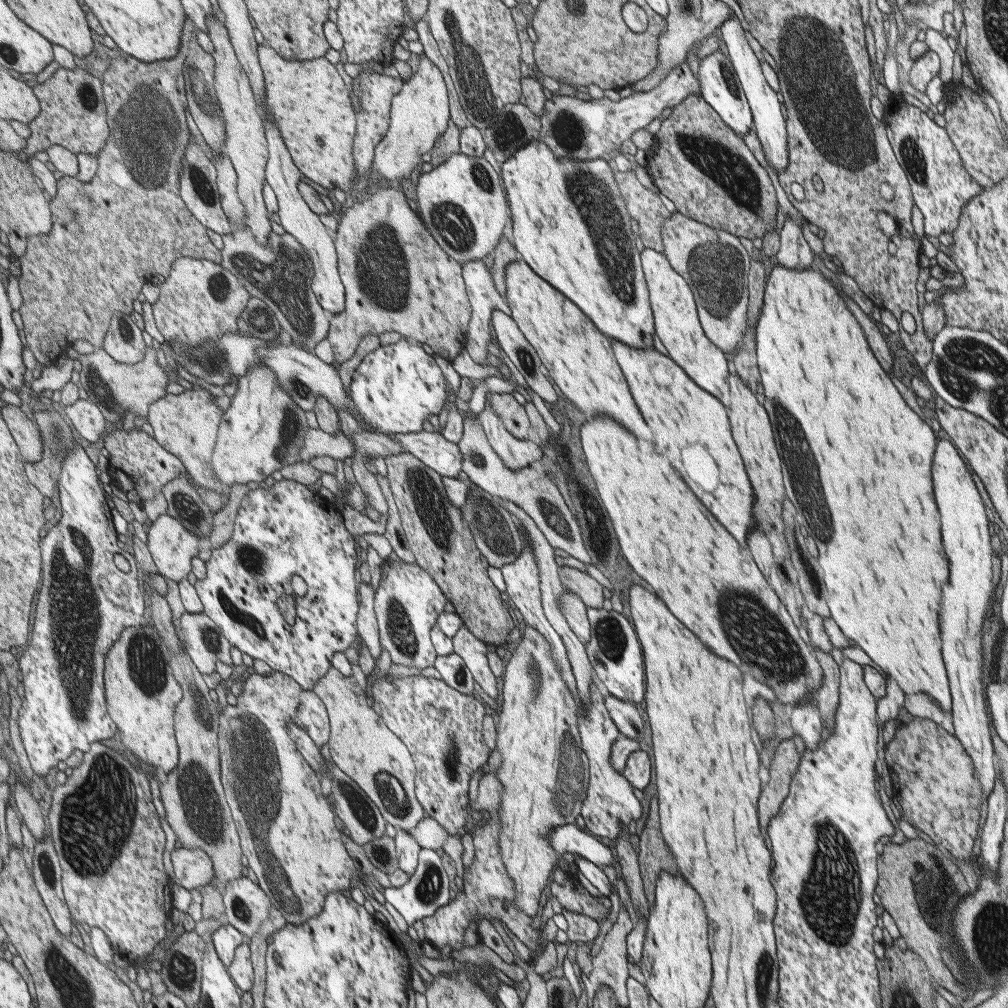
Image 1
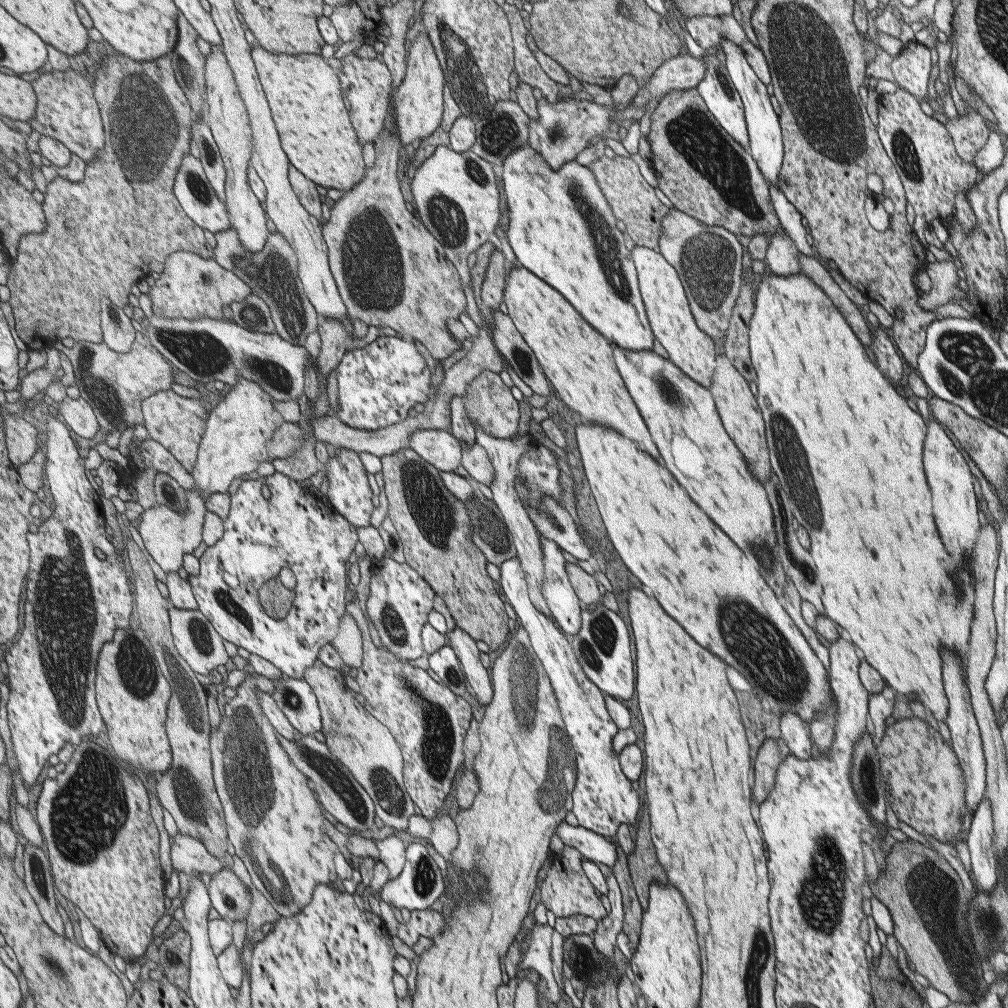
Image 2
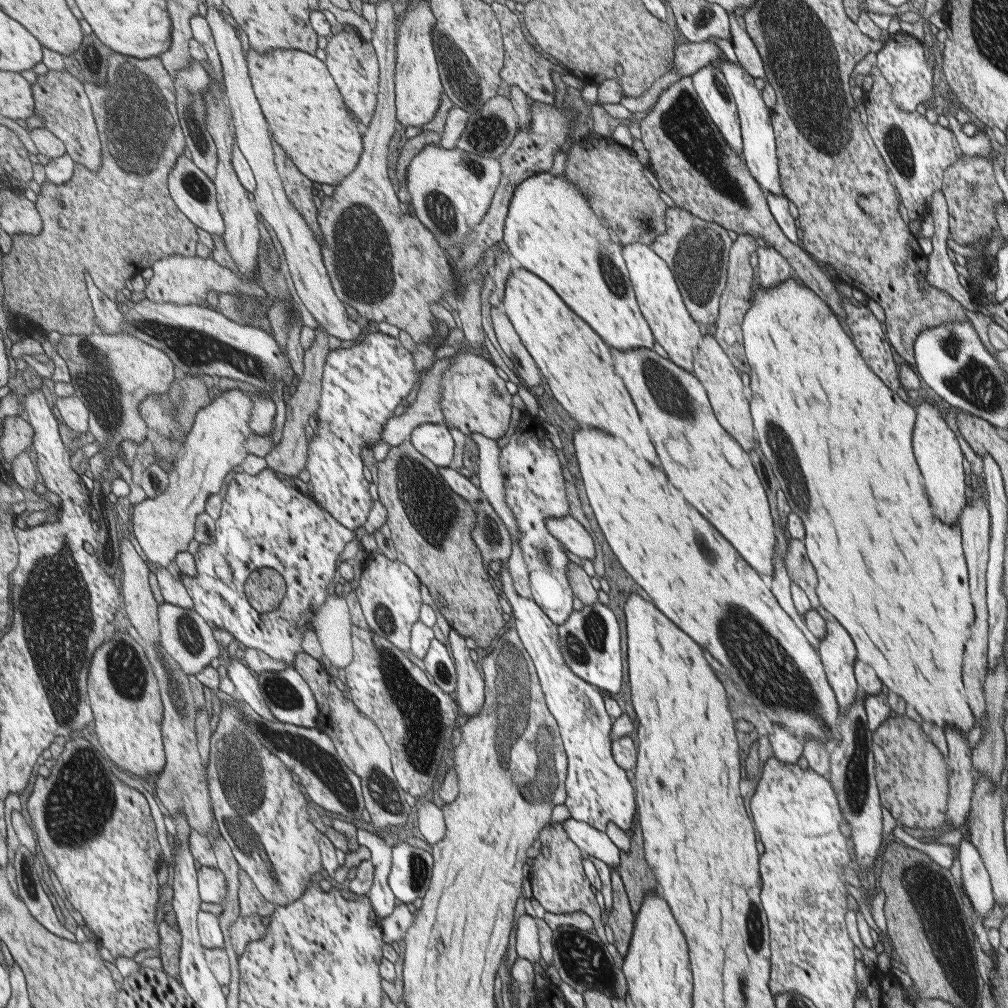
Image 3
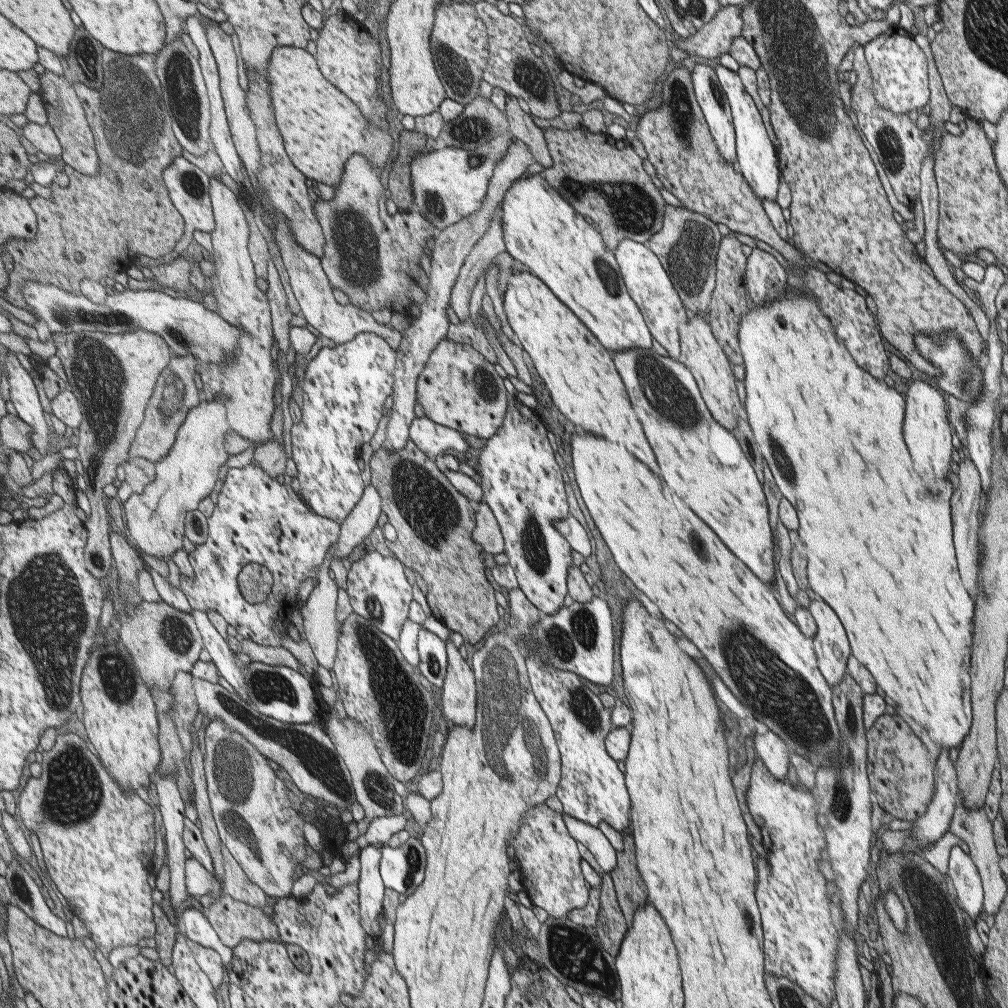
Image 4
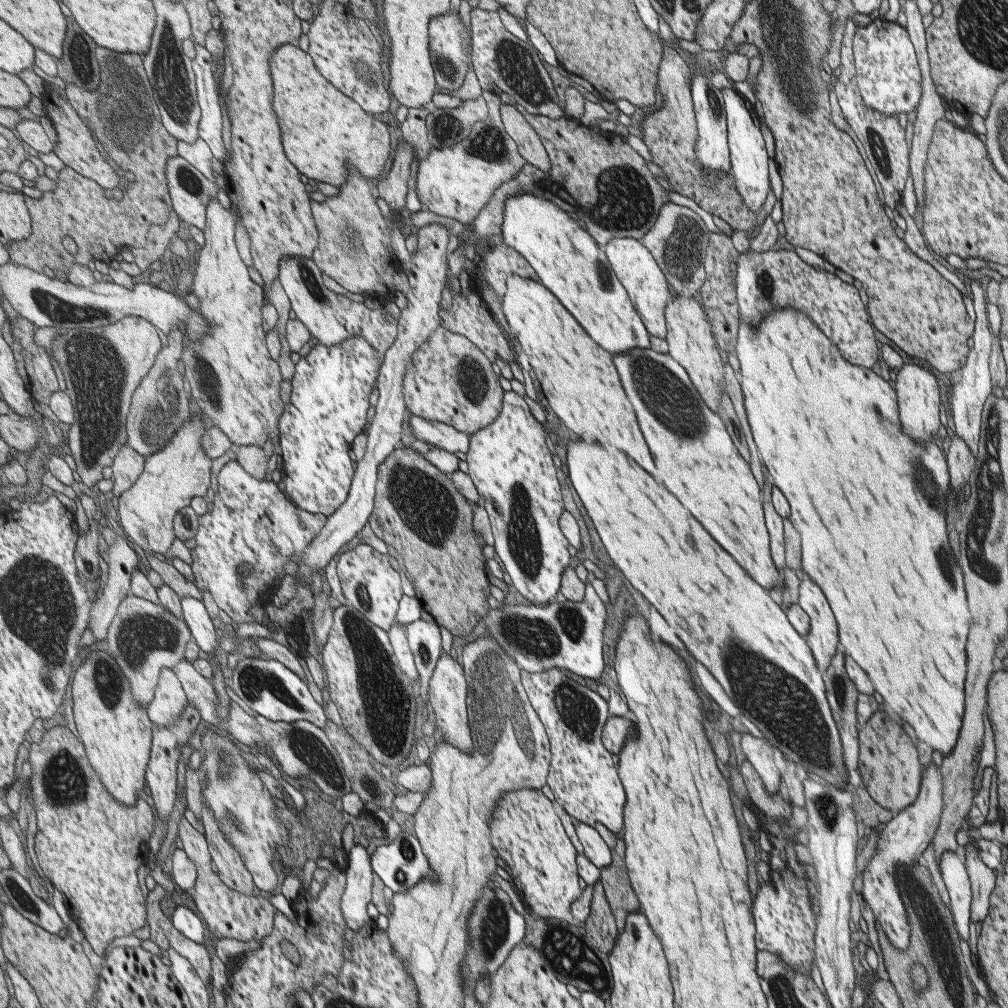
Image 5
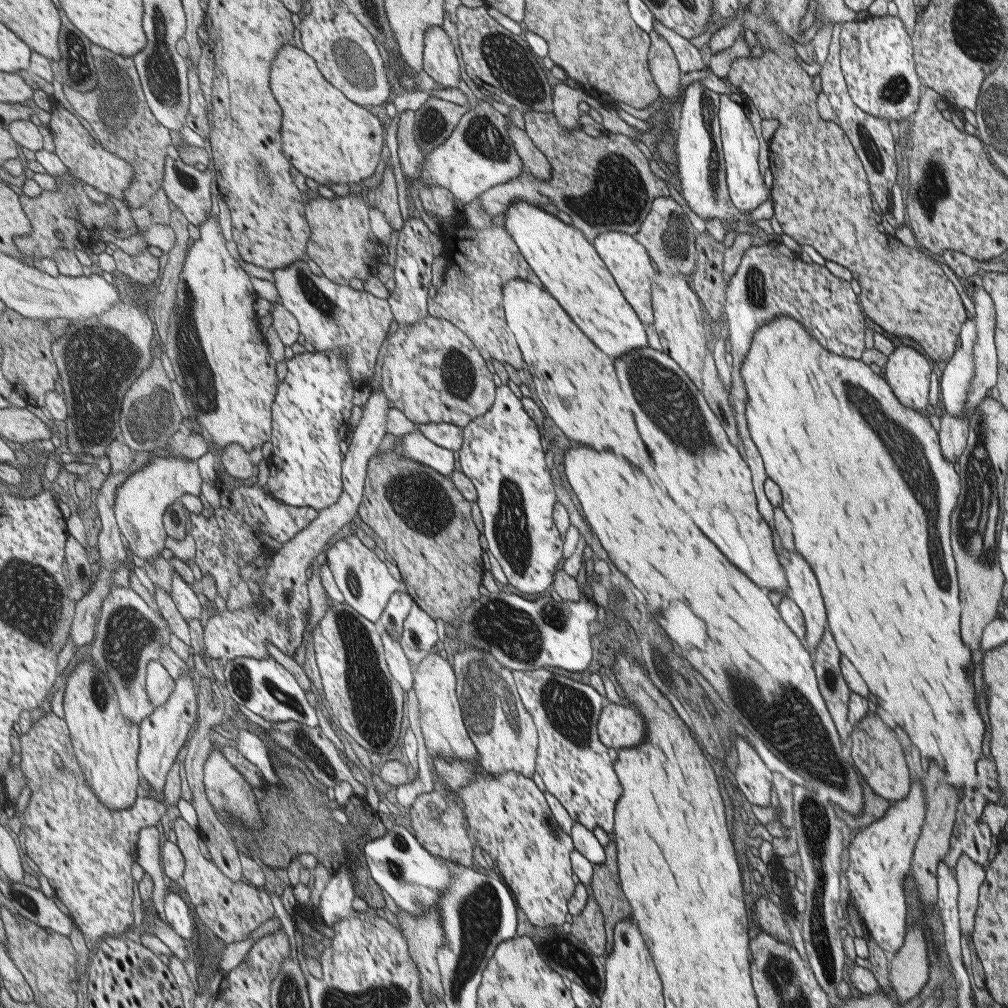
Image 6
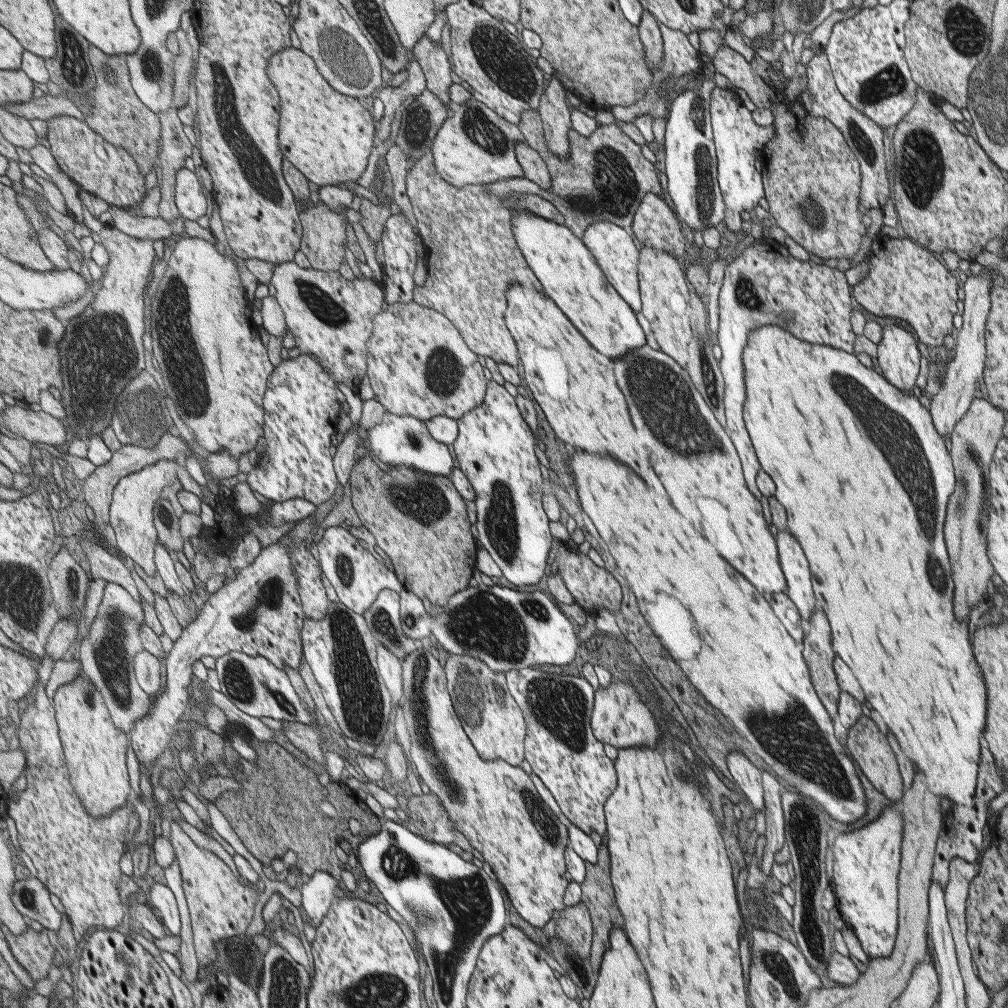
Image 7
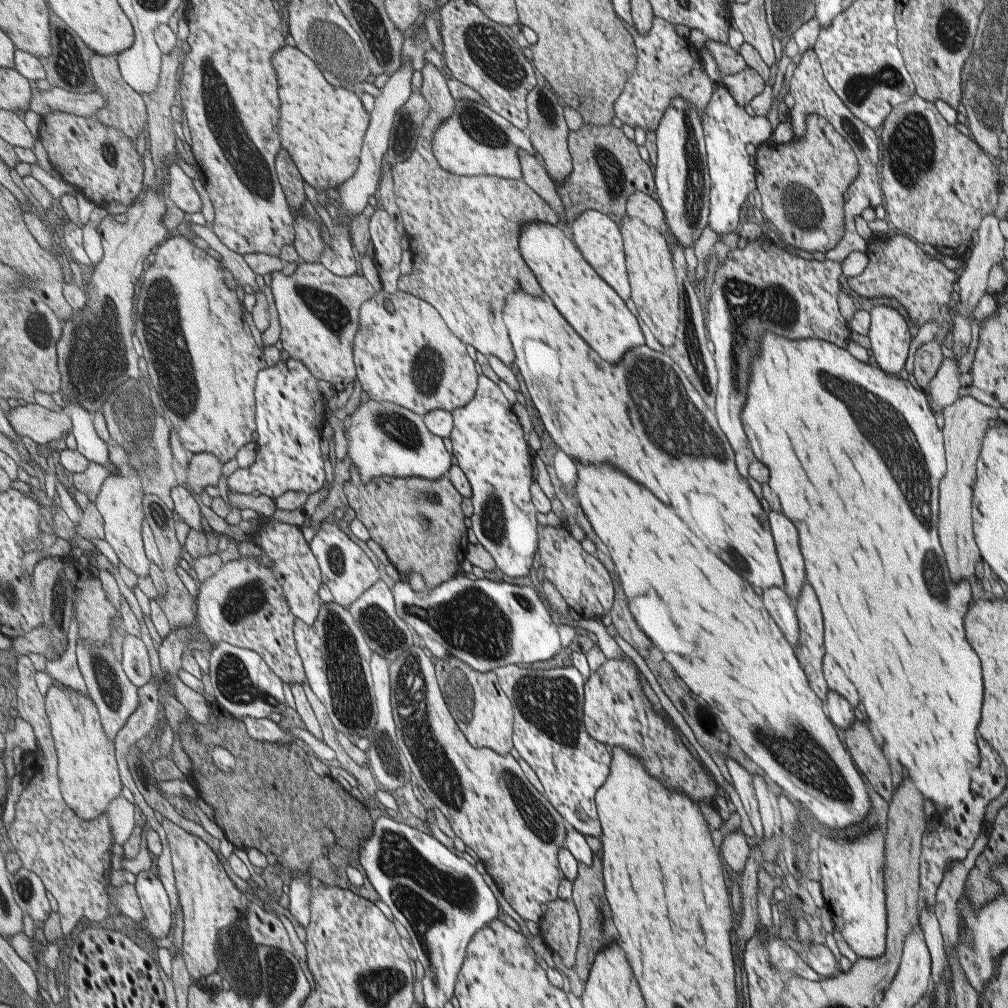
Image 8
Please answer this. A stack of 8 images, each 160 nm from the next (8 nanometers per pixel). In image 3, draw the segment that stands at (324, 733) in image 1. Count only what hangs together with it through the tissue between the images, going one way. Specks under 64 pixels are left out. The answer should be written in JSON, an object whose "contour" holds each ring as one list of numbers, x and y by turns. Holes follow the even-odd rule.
{"contour":[[289,666,281,672,255,674,277,720,305,728,318,726,318,700,295,666]]}

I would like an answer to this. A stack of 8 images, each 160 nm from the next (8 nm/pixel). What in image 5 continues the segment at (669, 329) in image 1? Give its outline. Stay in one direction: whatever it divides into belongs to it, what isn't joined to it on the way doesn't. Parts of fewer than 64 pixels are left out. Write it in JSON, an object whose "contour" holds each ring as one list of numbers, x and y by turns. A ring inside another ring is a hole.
{"contour":[[613,238,607,244,601,246,611,266,613,274,626,290,627,296,639,314,641,322,645,324,647,332,651,336,665,339,665,320,663,309,668,302,673,302,680,294,671,288,664,270,658,267,653,254,651,254,642,243,634,238]]}

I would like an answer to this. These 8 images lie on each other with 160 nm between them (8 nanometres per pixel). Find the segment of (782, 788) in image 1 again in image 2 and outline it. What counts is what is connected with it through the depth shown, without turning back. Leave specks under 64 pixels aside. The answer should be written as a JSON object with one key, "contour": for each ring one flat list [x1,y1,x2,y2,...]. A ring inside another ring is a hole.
{"contour":[[767,737,759,747,758,757,755,758,754,762,756,781,754,782,753,798,756,806,765,801,766,793,771,791,775,785,776,768,782,759,775,739]]}

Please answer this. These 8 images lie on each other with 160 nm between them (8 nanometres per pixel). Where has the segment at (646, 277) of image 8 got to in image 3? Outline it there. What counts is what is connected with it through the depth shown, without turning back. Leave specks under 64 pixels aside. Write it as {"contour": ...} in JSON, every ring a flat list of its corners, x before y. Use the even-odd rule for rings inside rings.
{"contour":[[707,329,706,331,707,336,699,342,697,352,693,352,693,366,691,366,693,371,691,374,705,387,710,406,713,408,719,424,727,426,727,434,731,434,737,440,737,444,741,444,743,450,749,452,749,450,753,450,753,425,751,424,749,401,741,391,743,386,741,385,740,374,711,336,710,330]]}

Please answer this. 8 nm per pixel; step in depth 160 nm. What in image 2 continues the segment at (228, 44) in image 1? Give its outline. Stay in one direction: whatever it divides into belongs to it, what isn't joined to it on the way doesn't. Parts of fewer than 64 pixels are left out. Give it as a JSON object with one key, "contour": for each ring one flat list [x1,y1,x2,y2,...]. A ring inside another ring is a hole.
{"contour":[[212,45,212,53,207,57,205,69,207,85,207,102,210,111,206,114,209,127,220,146,220,154,224,158,227,169,226,193,228,212,231,216,232,228,237,229,239,238,248,251,262,251,271,234,267,228,267,212,261,206,261,199,251,188,248,174,251,154,254,151,254,132,249,120,249,111,240,93,235,73,229,64,222,46]]}

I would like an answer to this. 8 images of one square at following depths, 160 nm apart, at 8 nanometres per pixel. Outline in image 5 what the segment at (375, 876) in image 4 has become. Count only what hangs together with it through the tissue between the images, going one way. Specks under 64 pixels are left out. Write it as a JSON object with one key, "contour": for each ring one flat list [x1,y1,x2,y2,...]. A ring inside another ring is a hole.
{"contour":[[354,845,348,856,349,863,345,872,348,881,342,898,342,909,351,932,357,932,371,922,367,912,373,900,375,884,371,856,367,848,361,845]]}

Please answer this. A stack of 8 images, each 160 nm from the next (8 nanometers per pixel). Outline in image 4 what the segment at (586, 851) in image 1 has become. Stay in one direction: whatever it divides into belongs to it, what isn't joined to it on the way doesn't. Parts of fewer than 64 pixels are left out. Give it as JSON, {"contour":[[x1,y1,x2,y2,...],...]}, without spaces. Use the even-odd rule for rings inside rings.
{"contour":[[565,814,564,819,571,836,588,848,600,869,604,873,613,871,616,851,609,845,605,836,596,827,591,827,587,822,582,822,569,814]]}

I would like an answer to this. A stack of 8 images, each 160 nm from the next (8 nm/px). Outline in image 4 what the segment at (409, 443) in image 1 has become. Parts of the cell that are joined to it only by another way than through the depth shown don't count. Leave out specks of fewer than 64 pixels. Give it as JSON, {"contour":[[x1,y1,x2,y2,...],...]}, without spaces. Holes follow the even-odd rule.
{"contour":[[417,417,410,428,410,439,431,459,445,456,447,450,455,450,467,455,469,442,463,438,463,433,443,426,429,417]]}

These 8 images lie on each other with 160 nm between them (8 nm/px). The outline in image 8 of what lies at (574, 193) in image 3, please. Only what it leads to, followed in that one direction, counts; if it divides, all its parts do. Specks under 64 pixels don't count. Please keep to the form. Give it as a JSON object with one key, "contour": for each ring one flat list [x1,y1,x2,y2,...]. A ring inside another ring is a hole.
{"contour":[[539,221,527,223,522,228,520,250,526,263,534,270,538,281,545,288,545,292,555,300,555,306,559,306,561,314,571,322,571,326,575,326,575,330,579,330,579,334,583,334,583,338,587,338,587,342,591,342,591,346,595,346,595,350,599,350,599,354,603,354,603,358,607,358,607,362,617,362,629,348,636,349,643,344,643,336,633,314,625,308,623,300,609,288,610,285,594,270,573,238,563,230,563,226]]}

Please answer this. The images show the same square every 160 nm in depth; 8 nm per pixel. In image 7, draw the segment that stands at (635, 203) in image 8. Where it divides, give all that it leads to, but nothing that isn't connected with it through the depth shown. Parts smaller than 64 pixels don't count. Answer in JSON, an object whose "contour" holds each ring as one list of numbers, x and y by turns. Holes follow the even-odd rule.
{"contour":[[645,194,629,228,640,243,647,240,655,250,664,250,678,260,687,257,686,240,679,231,679,221,661,196]]}

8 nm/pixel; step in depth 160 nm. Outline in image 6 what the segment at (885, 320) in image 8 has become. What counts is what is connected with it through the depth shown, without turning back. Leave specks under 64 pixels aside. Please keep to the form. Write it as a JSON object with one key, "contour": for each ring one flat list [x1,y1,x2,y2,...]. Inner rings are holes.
{"contour":[[899,346,893,347,893,353,887,356,881,376,903,406,922,413,927,408,929,370,921,354,907,346]]}

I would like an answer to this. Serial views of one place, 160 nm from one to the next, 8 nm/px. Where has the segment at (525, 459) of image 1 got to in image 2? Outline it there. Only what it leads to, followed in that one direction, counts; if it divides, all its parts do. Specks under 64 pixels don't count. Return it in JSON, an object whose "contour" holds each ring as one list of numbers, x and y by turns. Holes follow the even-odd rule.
{"contour":[[477,427,476,433,476,442,482,448,487,450,487,454,489,454,489,458,491,458,496,468,496,477,491,486,493,494,492,500,499,508,509,533,513,538,513,542,517,547,517,558,520,560,523,570,526,572,527,580,529,581,530,597,532,598,534,605,543,612,543,614,546,614,549,618,552,618,555,621,556,618,553,616,548,602,542,592,546,577,545,553,542,545,542,535,540,535,535,523,531,522,529,512,523,508,521,496,519,496,519,492,515,490,515,480,517,480,517,476,520,476,520,460,523,459,523,455,527,455,527,453,529,453,529,448,533,446,533,444,531,444,531,434,529,434,529,436,523,435,522,437,518,437,518,439,511,440,493,436,483,427]]}

